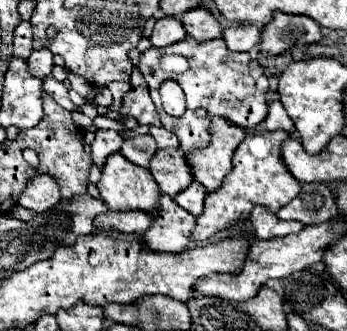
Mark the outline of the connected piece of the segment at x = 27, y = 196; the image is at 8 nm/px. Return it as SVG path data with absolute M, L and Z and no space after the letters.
M42 174L38 178L34 178L22 192L22 196L18 198L18 206L32 210L32 212L42 212L42 210L50 210L52 206L56 206L60 202L60 190L54 178Z

